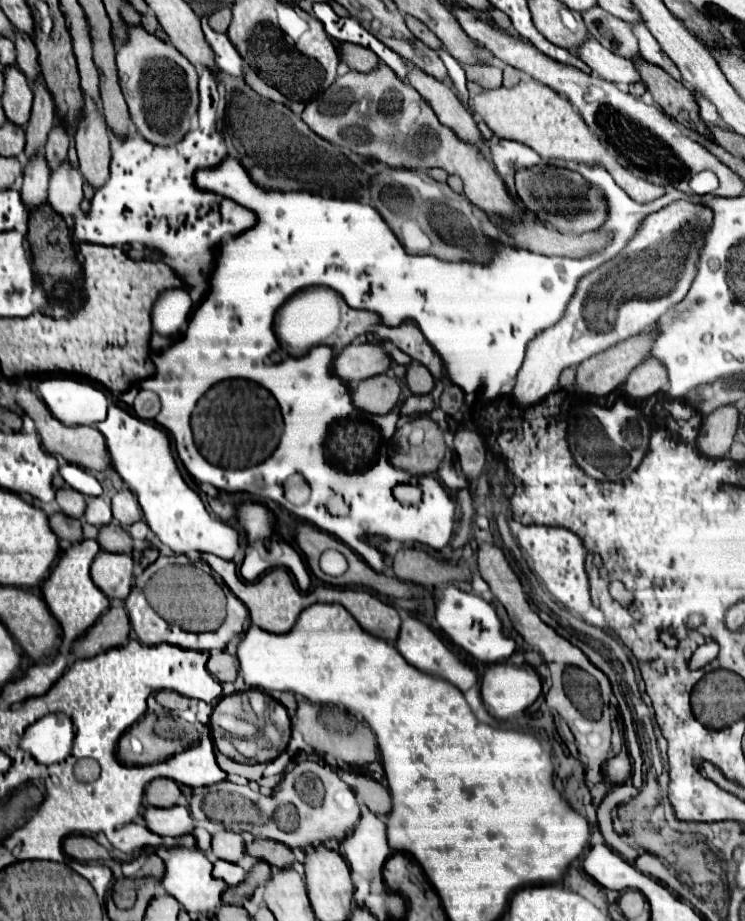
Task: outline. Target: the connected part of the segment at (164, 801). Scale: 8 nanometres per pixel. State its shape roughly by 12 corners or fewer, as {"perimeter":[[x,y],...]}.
{"perimeter":[[153,780],[145,790],[147,804],[175,806],[181,790],[175,780]]}

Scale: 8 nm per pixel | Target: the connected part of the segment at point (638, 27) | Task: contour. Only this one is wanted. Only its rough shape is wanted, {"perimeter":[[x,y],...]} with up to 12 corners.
{"perimeter":[[643,22],[631,24],[641,56],[665,72],[675,64]]}

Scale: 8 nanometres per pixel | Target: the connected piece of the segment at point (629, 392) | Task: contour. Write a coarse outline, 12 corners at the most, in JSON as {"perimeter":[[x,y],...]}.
{"perimeter":[[647,358],[623,384],[625,398],[653,396],[667,386],[663,364]]}

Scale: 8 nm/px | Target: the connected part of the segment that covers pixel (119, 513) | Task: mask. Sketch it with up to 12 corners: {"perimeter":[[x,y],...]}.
{"perimeter":[[129,488],[117,492],[113,518],[121,526],[139,522],[135,494]]}

